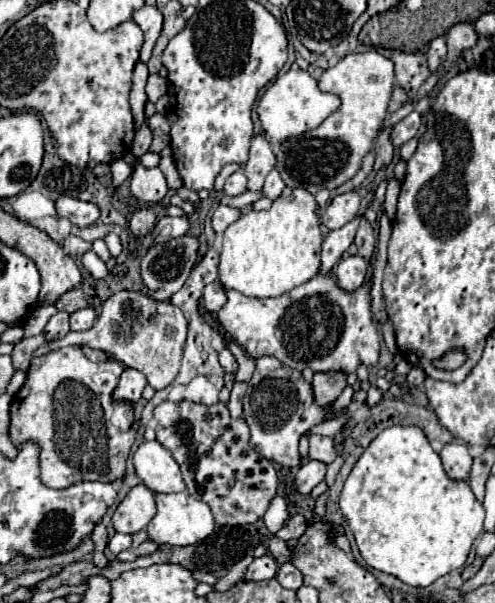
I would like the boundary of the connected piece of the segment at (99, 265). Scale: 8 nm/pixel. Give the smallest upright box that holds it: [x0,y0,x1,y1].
[81,251,109,279]

